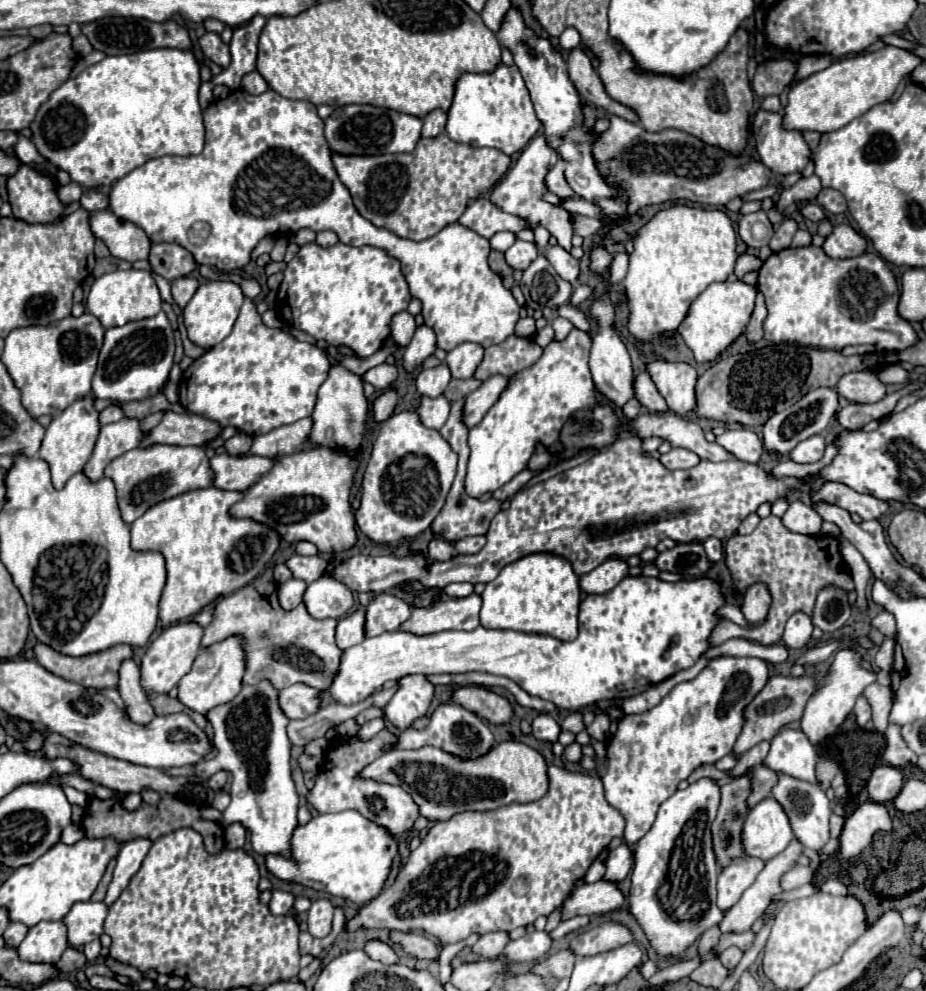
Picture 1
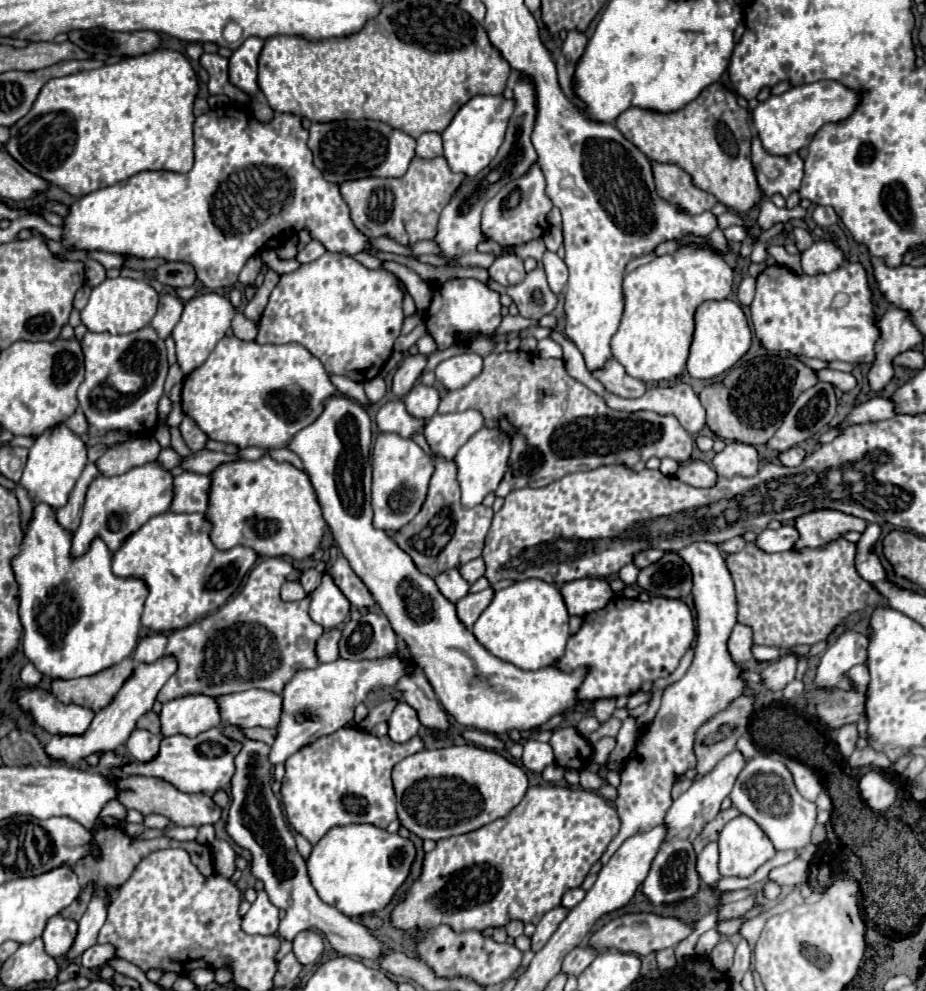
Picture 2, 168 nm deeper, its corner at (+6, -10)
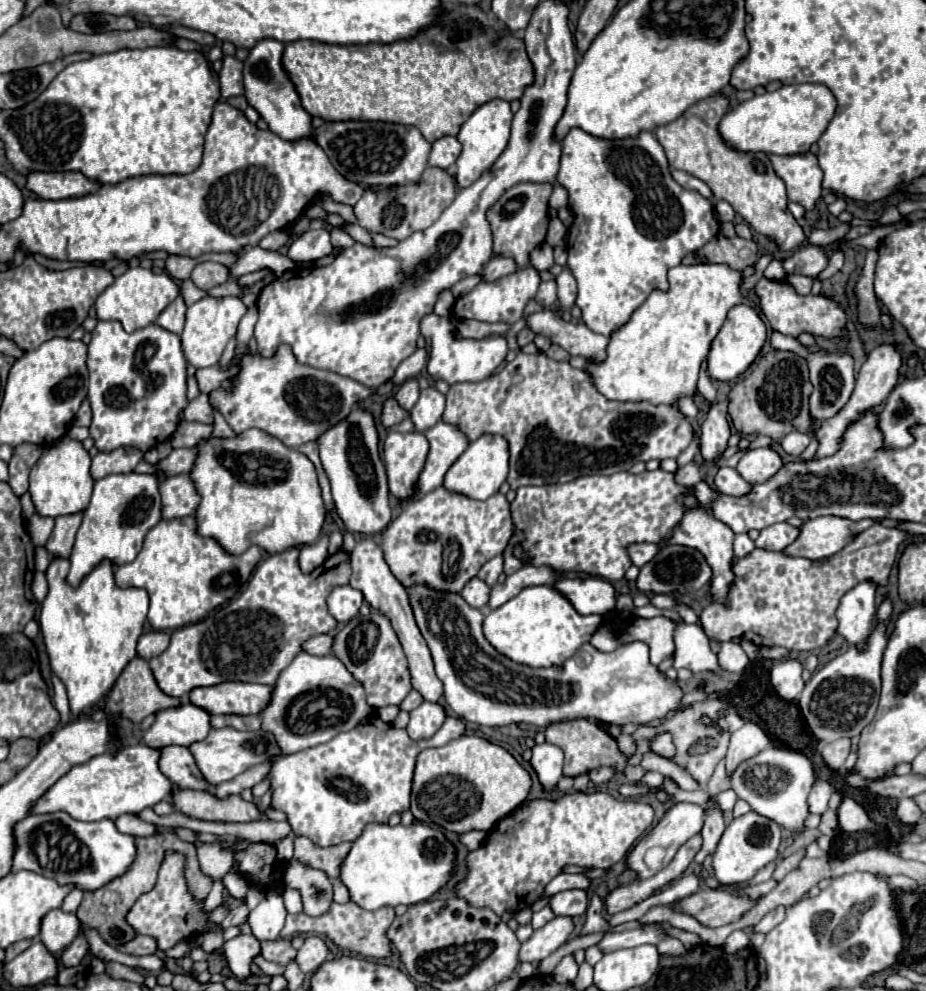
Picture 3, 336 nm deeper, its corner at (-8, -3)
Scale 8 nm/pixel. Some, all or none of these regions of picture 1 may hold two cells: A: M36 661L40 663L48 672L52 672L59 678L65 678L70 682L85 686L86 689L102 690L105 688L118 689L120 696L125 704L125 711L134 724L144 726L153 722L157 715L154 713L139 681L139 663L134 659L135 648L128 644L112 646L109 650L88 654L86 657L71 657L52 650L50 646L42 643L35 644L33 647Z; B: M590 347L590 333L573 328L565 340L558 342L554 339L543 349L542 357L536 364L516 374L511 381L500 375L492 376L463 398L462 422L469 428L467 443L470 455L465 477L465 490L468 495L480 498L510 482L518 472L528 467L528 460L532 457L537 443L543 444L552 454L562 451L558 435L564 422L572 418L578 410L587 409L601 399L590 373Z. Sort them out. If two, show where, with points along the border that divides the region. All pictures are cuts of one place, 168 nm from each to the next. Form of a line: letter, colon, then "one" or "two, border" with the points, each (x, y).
A: two, border (133, 658), (126, 659), (119, 666), (117, 688)
B: two, border (509, 381), (478, 423), (469, 429)

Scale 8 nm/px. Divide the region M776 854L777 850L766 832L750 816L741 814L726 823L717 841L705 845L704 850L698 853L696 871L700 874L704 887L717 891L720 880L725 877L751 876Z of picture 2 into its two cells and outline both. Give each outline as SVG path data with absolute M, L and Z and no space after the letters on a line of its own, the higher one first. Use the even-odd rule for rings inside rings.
M741 814L726 823L717 840L719 846L720 875L725 877L748 877L756 872L757 868L777 854L774 844L766 836L766 832L756 824L750 816Z
M717 841L705 845L704 850L698 853L696 871L700 874L704 887L712 891L717 891L718 883L725 879L725 876L720 875L719 861Z

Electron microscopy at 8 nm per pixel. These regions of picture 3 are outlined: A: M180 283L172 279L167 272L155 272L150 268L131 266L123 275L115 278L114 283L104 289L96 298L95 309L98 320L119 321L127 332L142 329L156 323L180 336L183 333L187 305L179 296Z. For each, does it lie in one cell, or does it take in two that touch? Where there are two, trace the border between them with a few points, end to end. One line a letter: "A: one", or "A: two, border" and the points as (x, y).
A: two, border (179, 296), (155, 318), (154, 322)

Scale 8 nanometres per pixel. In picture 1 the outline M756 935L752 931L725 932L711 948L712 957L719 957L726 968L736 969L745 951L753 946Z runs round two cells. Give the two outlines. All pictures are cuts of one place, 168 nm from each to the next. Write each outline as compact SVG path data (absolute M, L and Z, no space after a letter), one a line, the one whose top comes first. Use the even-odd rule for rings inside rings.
M752 931L747 932L725 932L720 935L717 944L711 948L712 957L719 957L729 946L736 946L742 951L748 951L753 946L756 935Z
M729 946L729 948L726 948L724 952L719 954L719 958L721 959L721 963L724 964L723 966L726 968L736 969L744 952L745 951L740 950L740 948L737 948L736 946Z

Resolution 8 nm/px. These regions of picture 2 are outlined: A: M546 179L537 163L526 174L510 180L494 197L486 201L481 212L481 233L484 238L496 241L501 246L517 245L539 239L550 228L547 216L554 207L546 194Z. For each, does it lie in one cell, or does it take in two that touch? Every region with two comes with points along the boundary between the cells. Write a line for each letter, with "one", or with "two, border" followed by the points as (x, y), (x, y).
A: one

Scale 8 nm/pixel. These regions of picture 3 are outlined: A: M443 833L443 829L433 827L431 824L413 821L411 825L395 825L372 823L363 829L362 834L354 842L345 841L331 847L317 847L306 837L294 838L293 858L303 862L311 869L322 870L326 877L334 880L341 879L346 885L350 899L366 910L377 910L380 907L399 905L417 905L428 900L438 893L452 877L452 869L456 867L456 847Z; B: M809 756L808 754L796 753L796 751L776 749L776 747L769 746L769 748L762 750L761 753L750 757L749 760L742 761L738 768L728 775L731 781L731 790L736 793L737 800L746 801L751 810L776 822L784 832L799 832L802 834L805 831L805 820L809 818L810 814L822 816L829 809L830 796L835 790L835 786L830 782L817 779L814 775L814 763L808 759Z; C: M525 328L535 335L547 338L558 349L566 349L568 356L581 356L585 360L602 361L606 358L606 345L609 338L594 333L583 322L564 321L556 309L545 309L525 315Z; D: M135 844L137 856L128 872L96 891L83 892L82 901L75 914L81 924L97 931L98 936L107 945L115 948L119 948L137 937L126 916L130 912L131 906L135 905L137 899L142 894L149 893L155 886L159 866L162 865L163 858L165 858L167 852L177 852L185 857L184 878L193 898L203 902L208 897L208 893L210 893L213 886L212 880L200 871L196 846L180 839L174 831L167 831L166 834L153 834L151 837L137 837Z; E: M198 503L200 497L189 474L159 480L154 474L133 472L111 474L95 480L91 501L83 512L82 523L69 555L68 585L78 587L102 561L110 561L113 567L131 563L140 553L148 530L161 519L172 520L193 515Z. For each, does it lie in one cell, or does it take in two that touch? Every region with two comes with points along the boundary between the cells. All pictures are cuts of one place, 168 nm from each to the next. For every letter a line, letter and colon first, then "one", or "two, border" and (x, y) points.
A: two, border (353, 842), (342, 859), (338, 870), (339, 877)
B: two, border (817, 779), (806, 798), (807, 808), (810, 813)
C: one
D: one
E: two, border (160, 480), (158, 482), (158, 492), (161, 518)

